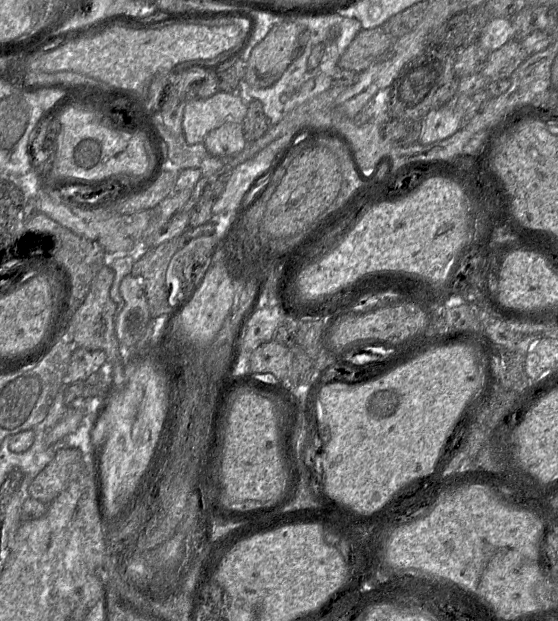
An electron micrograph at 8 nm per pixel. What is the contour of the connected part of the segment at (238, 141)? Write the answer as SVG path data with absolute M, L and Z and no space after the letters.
M226 123L212 130L203 141L214 156L237 154L246 145L242 123Z

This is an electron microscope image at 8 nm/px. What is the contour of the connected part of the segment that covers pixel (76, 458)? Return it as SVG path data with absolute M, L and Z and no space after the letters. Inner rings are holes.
M63 448L53 460L33 479L28 496L49 505L70 481L82 472L83 454L78 448Z

